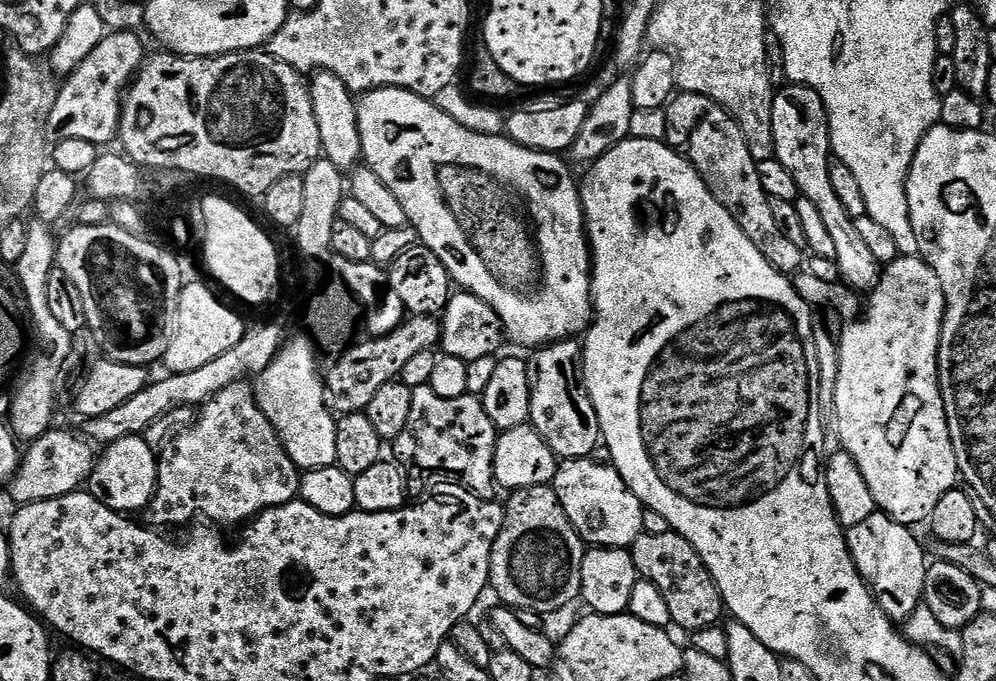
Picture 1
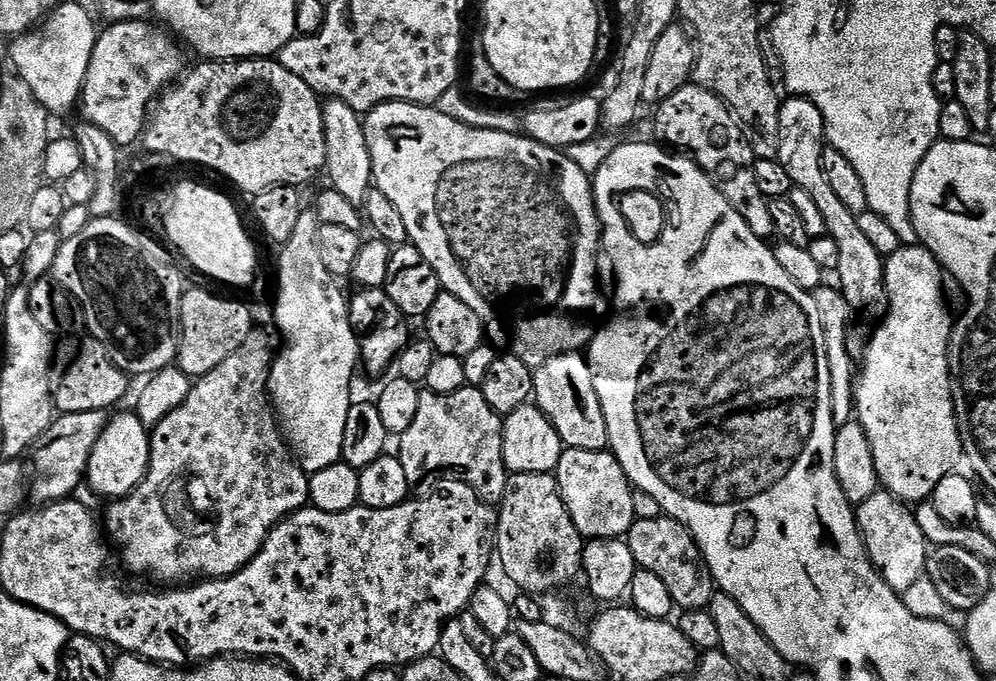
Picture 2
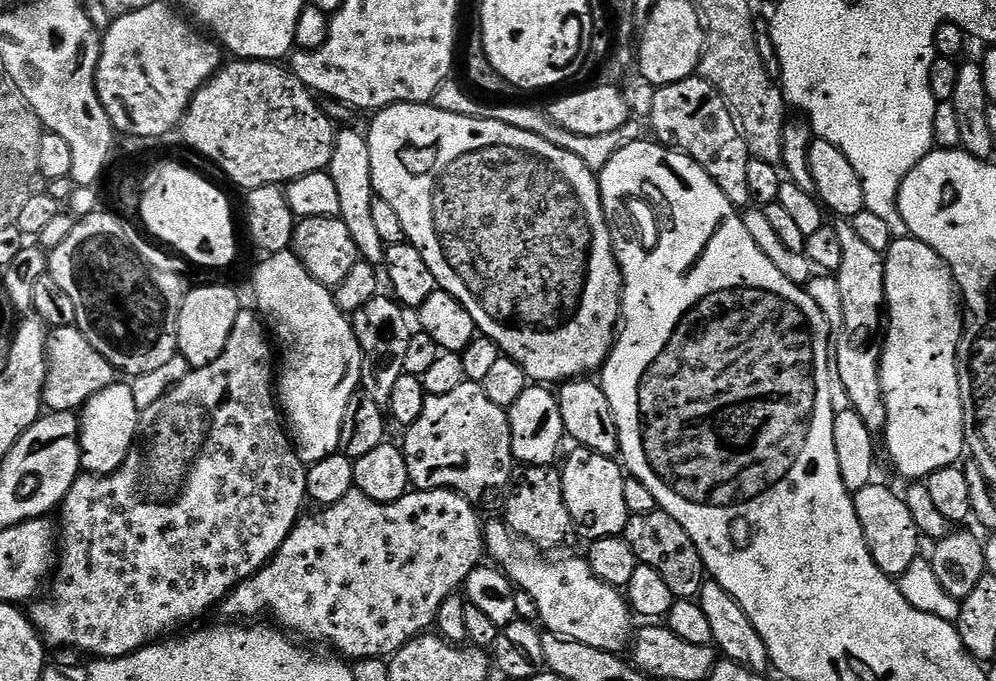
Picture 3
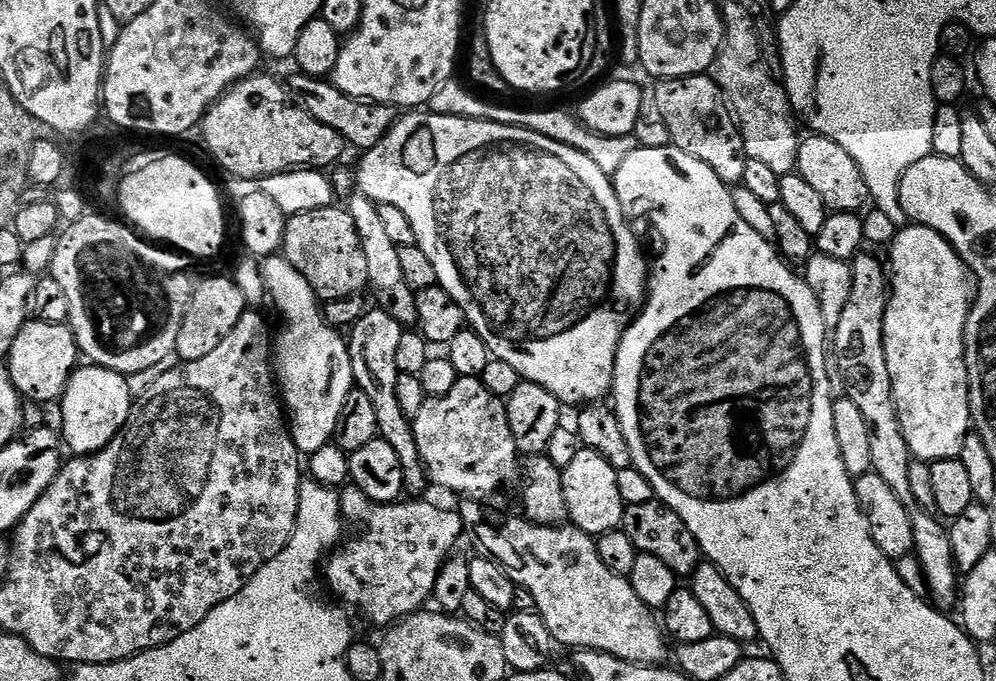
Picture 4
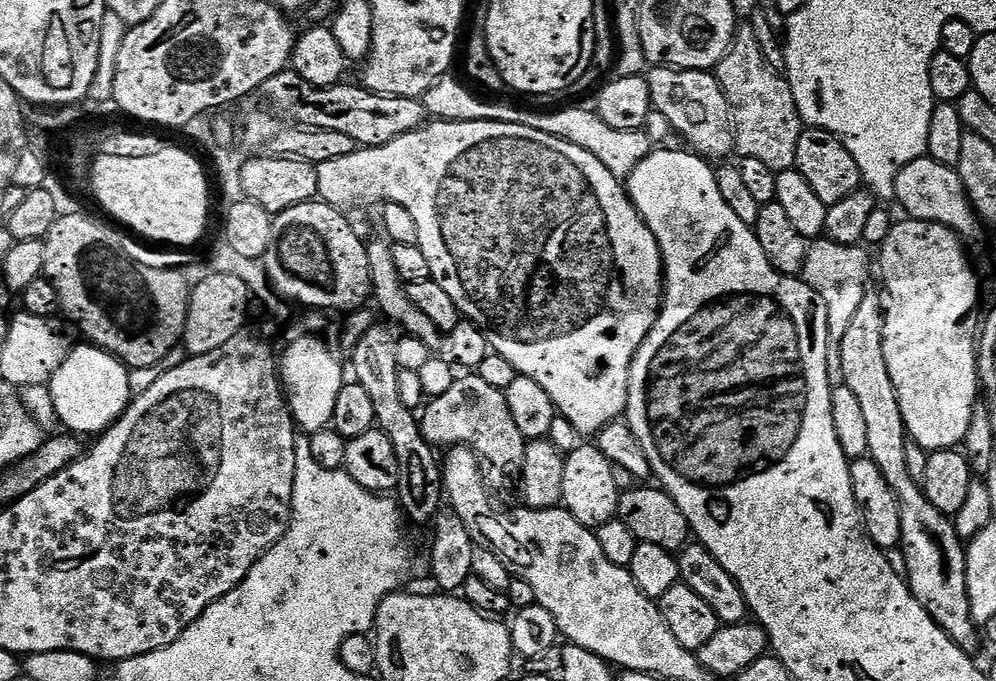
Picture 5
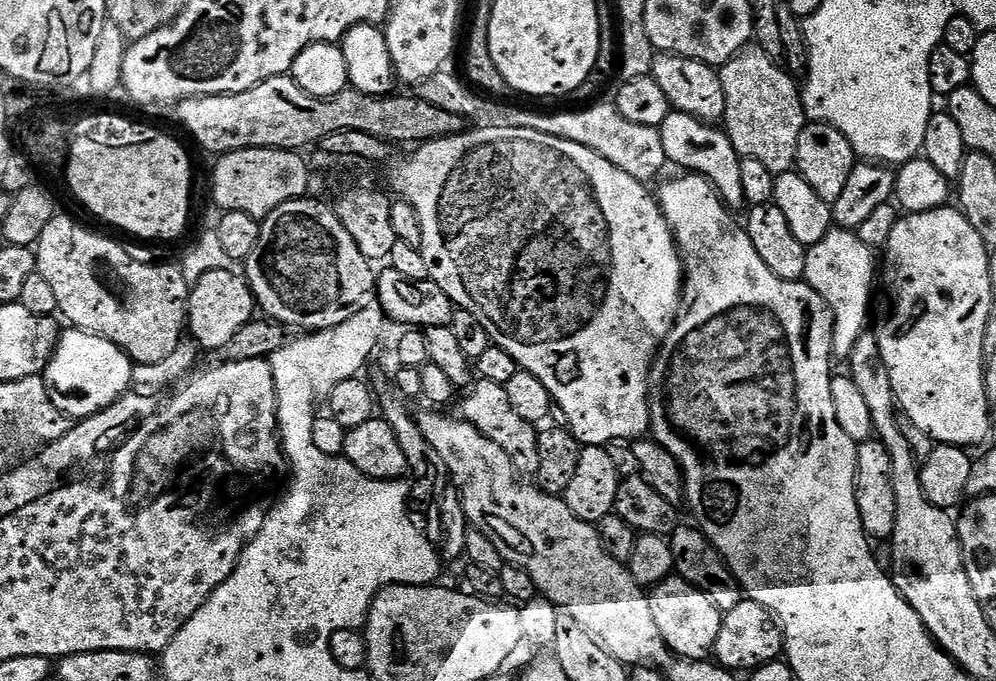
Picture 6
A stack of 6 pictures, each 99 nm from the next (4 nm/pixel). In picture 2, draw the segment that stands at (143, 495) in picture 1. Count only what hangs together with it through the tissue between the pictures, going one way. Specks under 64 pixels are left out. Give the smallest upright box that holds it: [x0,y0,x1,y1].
[86,411,149,498]

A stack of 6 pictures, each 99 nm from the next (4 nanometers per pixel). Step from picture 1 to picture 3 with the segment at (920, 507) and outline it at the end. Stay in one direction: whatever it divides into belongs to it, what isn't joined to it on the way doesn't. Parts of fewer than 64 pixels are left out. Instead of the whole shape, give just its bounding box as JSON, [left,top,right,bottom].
[880,238,966,482]

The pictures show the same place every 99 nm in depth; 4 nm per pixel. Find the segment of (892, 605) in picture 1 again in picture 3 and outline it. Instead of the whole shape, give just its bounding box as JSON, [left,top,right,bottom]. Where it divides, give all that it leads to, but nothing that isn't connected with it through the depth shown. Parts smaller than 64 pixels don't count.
[854,482,922,578]

